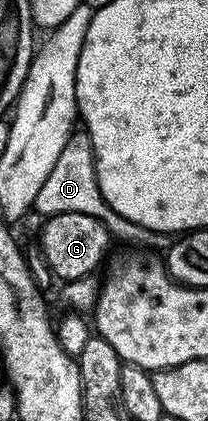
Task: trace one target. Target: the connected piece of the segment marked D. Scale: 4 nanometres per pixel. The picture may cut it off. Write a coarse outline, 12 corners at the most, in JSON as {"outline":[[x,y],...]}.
{"outline":[[76,130],[33,208],[45,218],[80,212],[112,239],[166,252],[175,234],[114,212],[101,196],[92,140]]}

